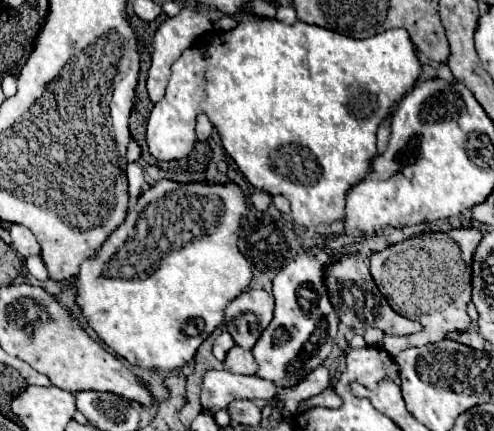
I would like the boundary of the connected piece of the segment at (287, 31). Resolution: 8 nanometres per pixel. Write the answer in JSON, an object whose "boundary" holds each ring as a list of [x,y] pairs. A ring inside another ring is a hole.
{"boundary":[[[250,17],[244,19],[242,23],[238,23],[236,29],[224,33],[210,33],[204,35],[204,39],[208,39],[210,45],[206,45],[206,53],[210,55],[208,59],[202,57],[202,49],[186,49],[182,53],[182,57],[172,65],[172,77],[168,81],[166,87],[166,95],[162,101],[158,101],[150,113],[148,125],[146,125],[146,143],[150,153],[158,159],[158,161],[172,161],[172,159],[182,159],[186,157],[192,147],[194,147],[194,121],[196,115],[200,111],[204,111],[212,125],[218,129],[218,135],[222,139],[224,149],[228,151],[228,155],[236,161],[236,165],[240,167],[240,171],[244,173],[244,177],[260,191],[266,191],[270,195],[284,195],[290,205],[292,205],[292,217],[296,223],[304,225],[304,227],[316,227],[316,225],[330,225],[334,221],[344,221],[344,201],[346,201],[346,193],[348,189],[352,189],[354,185],[358,185],[360,181],[364,181],[364,177],[370,171],[370,163],[376,157],[376,131],[378,125],[396,109],[396,105],[402,101],[402,97],[416,85],[422,65],[416,57],[416,47],[408,35],[406,29],[390,29],[386,33],[368,37],[368,39],[352,39],[334,31],[328,31],[324,27],[316,27],[316,25],[308,25],[302,21],[296,21],[294,25],[284,25],[276,19],[266,19],[266,17]],[[364,93],[370,99],[370,107],[364,107],[362,97]]]}

